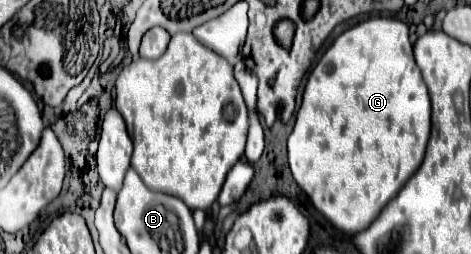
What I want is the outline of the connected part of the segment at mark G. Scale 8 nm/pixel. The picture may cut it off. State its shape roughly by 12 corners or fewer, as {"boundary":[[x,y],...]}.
{"boundary":[[408,26],[342,32],[288,162],[338,230],[420,168],[430,97]]}

